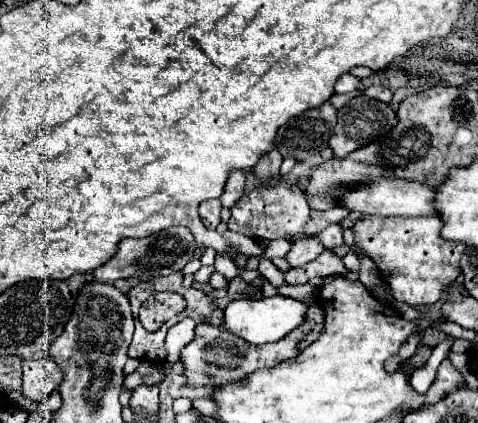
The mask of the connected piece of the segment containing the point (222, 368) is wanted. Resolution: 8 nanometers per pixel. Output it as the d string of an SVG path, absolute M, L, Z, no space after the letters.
M199 323L195 326L195 340L181 350L181 360L185 364L187 384L189 386L205 386L205 384L225 386L229 382L237 382L237 380L247 378L255 370L271 368L271 366L279 364L281 360L295 358L299 354L299 342L303 342L309 332L311 332L309 326L301 326L279 342L255 346L255 344L247 344L239 336L231 336L231 332L227 332L225 328L221 330L217 326Z

